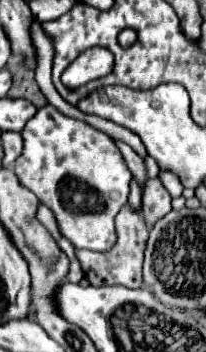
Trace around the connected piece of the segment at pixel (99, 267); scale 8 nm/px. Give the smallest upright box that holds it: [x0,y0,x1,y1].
[75,203,149,289]

